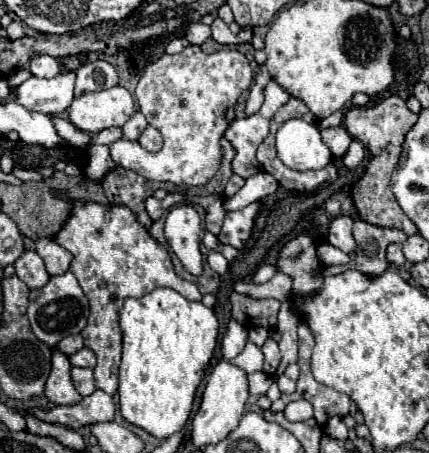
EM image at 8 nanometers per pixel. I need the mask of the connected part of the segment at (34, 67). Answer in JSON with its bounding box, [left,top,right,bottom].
[30,55,60,79]

